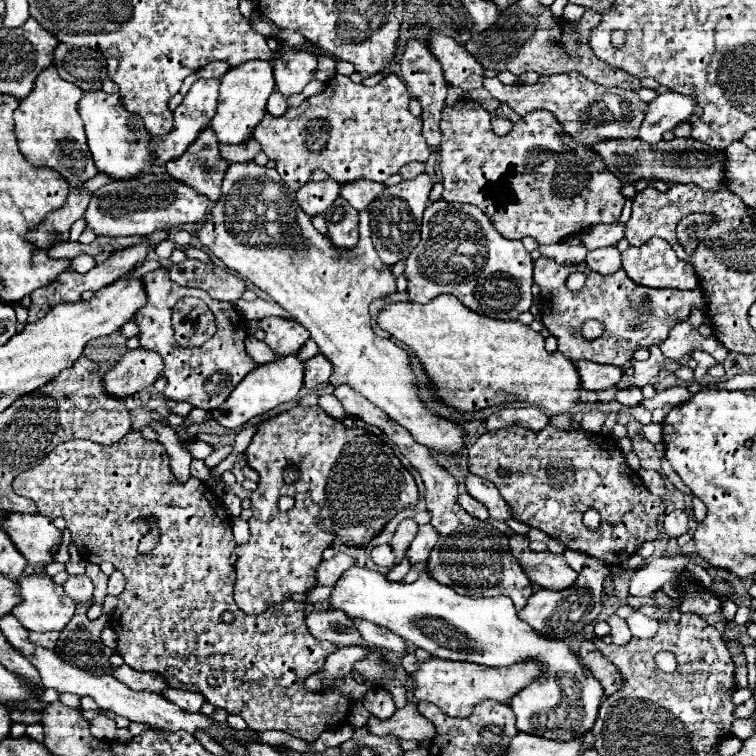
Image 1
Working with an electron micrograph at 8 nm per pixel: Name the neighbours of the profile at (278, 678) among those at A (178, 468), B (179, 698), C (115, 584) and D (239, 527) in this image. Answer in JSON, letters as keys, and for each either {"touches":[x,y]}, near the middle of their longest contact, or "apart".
{"A":{"touches":[169,464]},"B":{"touches":[191,691]},"C":{"touches":[124,579]},"D":{"touches":[232,532]}}

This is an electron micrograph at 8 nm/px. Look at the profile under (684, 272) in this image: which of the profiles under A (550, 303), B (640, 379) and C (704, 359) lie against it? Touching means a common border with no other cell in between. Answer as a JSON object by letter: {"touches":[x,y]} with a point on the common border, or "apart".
{"A":{"touches":[654,287]},"B":"apart","C":"apart"}

